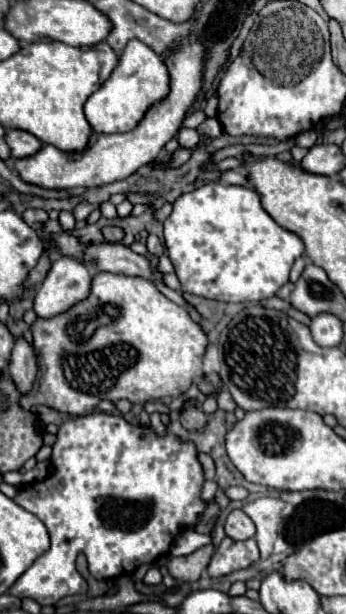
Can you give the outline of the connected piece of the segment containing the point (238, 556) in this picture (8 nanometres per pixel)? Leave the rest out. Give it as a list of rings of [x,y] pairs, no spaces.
[[[226,537],[214,551],[212,561],[208,565],[208,573],[210,577],[222,577],[232,571],[250,567],[254,561],[258,561],[258,557],[260,553],[258,553],[258,545],[254,539],[234,541]]]

